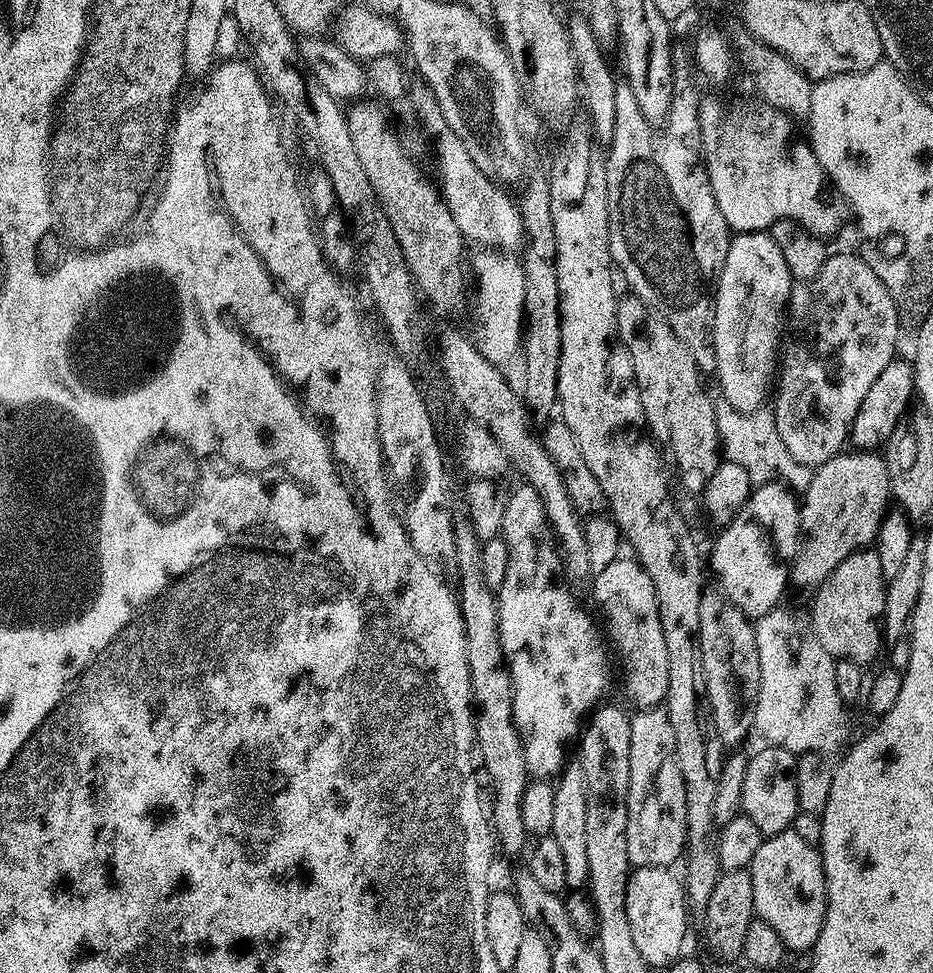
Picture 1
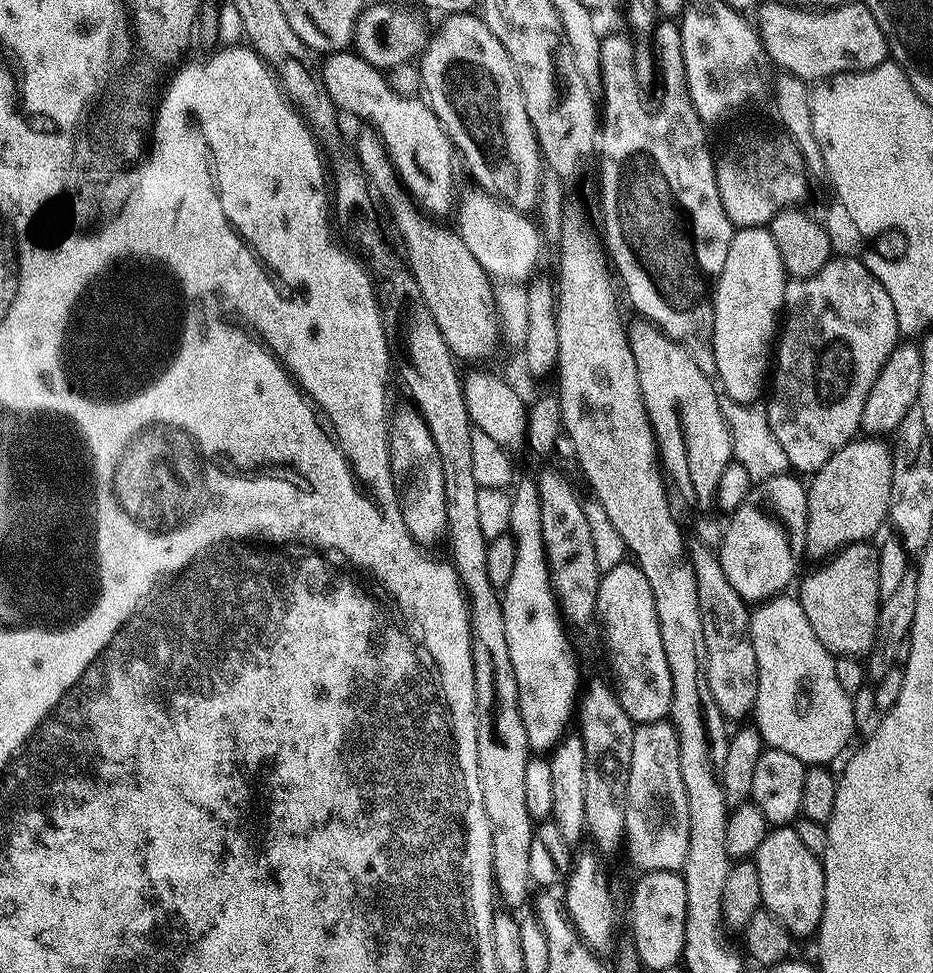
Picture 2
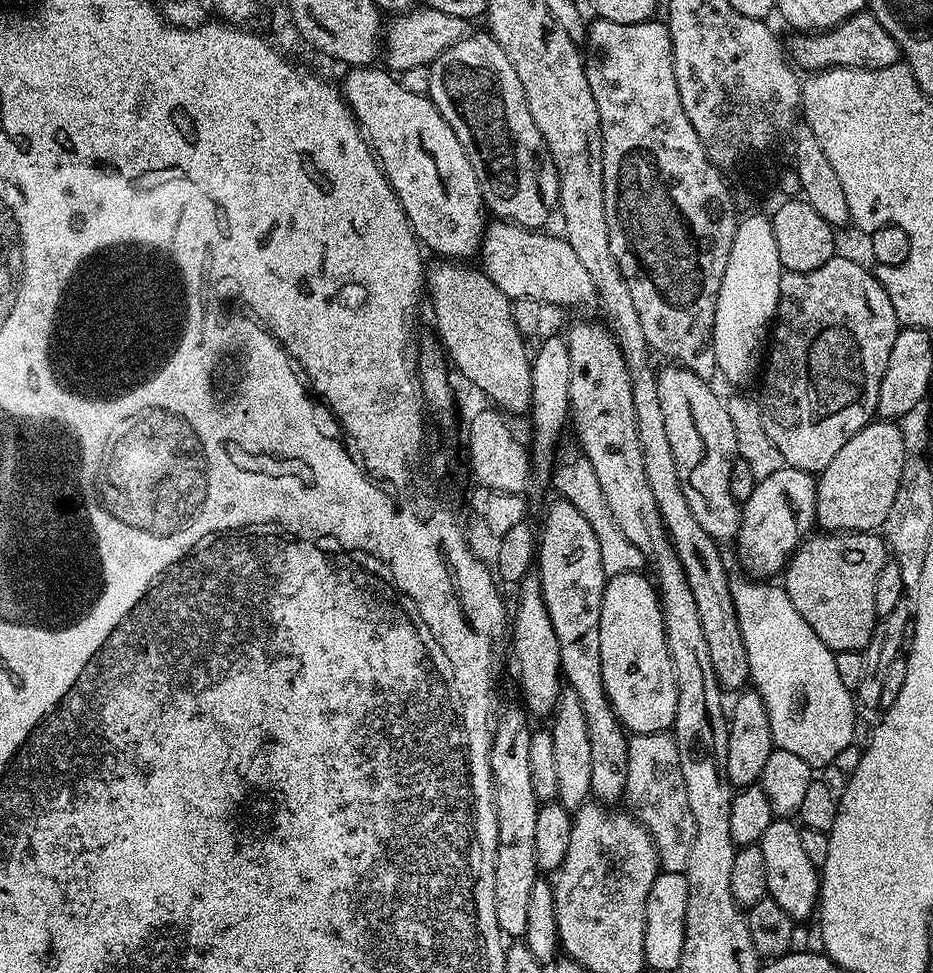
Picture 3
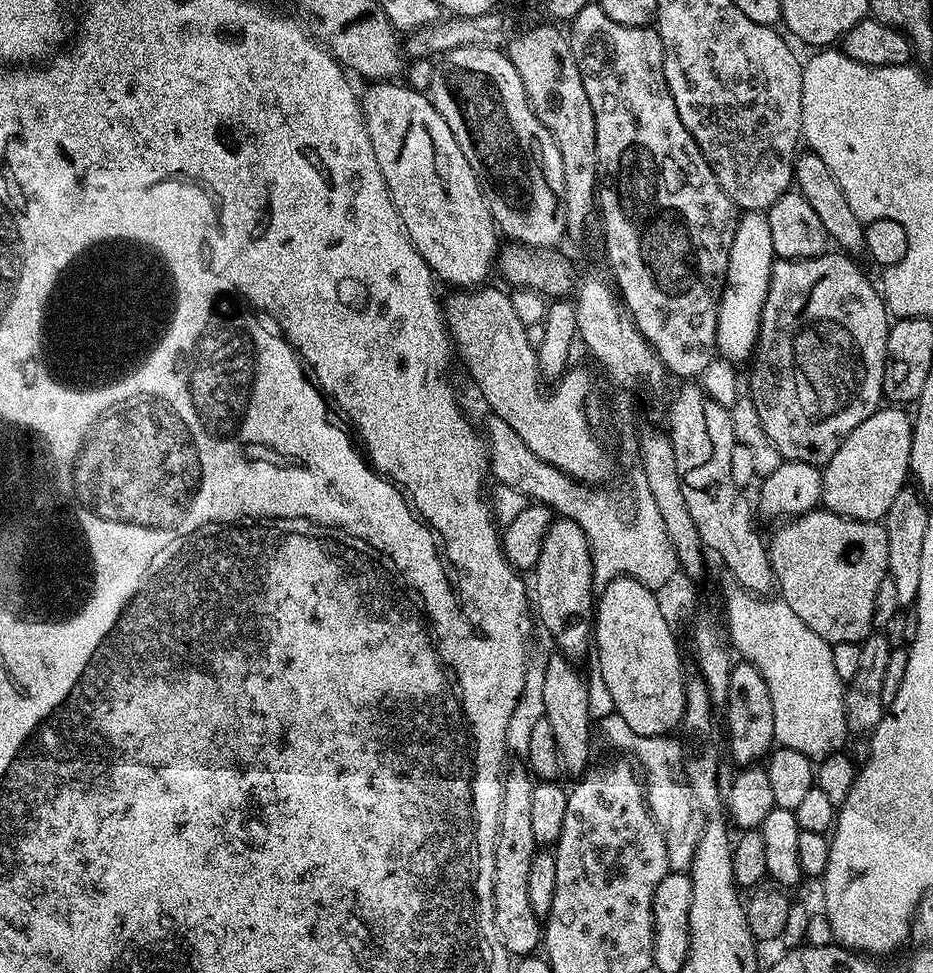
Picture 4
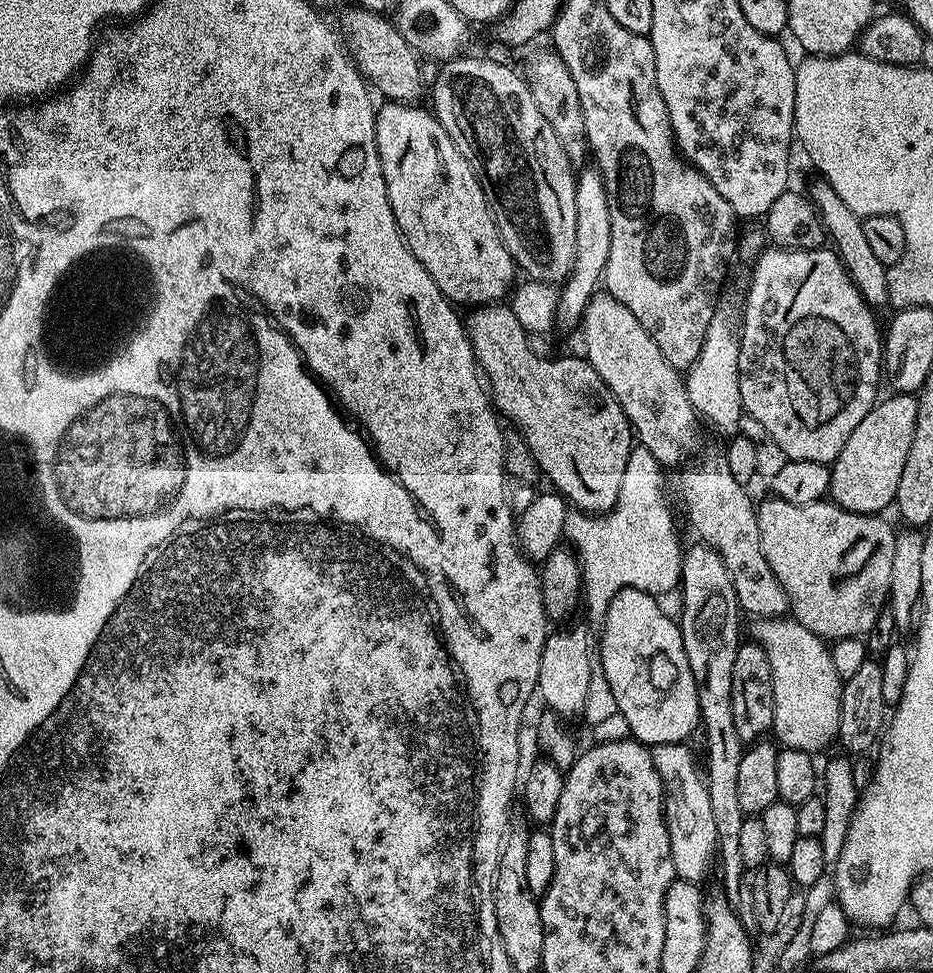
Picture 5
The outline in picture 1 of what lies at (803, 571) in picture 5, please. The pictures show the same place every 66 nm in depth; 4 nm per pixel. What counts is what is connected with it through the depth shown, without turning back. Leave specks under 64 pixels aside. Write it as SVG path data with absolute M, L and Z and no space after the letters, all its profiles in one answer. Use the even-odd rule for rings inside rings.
M869 546L847 556L815 589L810 631L836 660L849 660L868 666L879 654L882 645L881 620L886 602L885 587L882 562L875 547Z

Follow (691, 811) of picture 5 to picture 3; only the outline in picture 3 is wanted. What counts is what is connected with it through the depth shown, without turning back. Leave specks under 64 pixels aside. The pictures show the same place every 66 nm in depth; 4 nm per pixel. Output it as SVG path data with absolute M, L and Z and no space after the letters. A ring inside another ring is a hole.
M671 731L635 734L629 739L624 794L632 815L652 835L661 869L665 872L687 873L696 827L694 814L690 814L690 802L686 798L686 782L682 782L676 737Z

